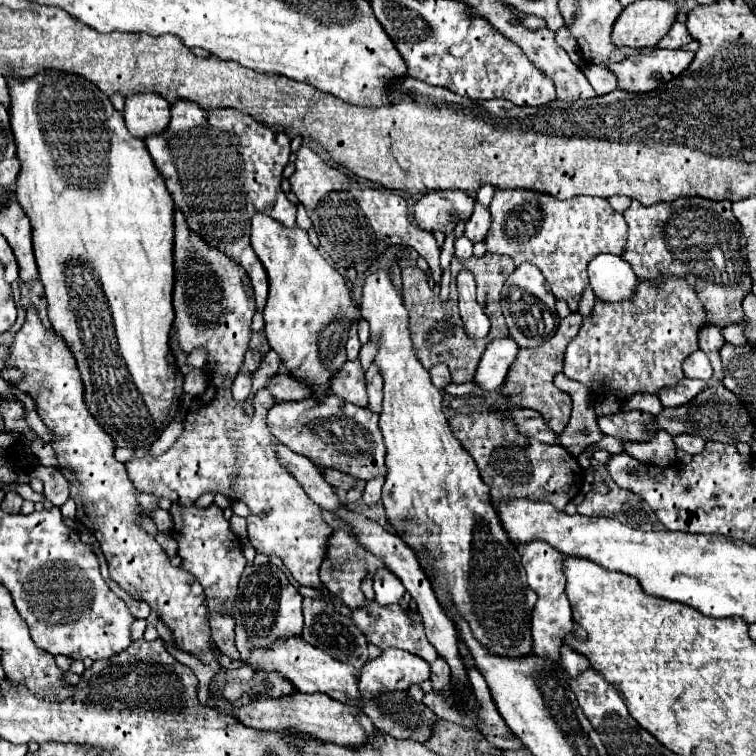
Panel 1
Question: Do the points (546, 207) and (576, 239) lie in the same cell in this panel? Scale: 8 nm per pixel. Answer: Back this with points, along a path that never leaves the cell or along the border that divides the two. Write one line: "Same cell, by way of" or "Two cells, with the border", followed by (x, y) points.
Same cell, by way of (563, 222)

